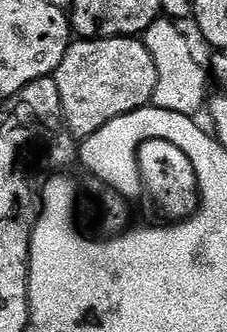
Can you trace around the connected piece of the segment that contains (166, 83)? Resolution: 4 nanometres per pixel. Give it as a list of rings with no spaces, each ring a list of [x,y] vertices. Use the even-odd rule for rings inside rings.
[[[167,18],[155,20],[143,32],[142,39],[146,50],[150,50],[150,58],[154,58],[154,70],[157,77],[151,105],[158,109],[170,110],[171,113],[193,117],[203,102],[205,105],[208,96],[208,93],[206,94],[208,76],[205,65],[203,68],[196,61],[196,56],[192,53],[187,38],[180,33],[179,26],[172,20],[167,20]]]

